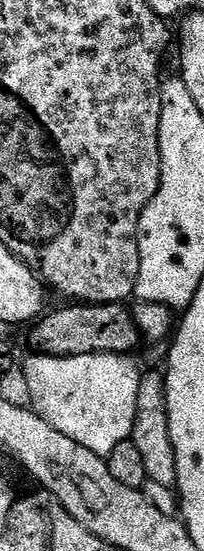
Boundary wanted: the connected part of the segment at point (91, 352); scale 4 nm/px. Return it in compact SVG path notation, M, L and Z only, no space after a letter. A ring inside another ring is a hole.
M70 303L69 308L50 311L36 321L33 344L38 353L47 356L79 356L82 358L110 358L133 352L142 343L135 326L132 311L124 303L82 304ZM126 307L126 308L125 308ZM50 315L50 316L49 316Z

